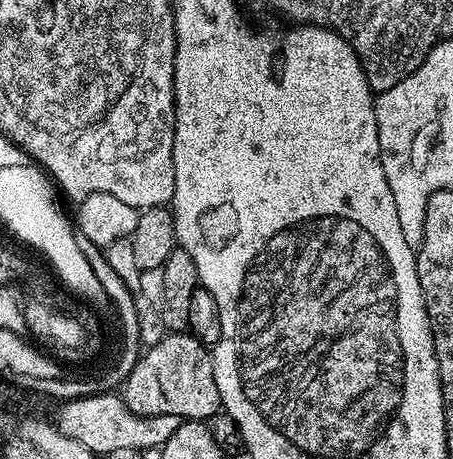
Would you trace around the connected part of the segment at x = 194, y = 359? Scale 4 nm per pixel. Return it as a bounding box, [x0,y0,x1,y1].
[122,331,221,417]

